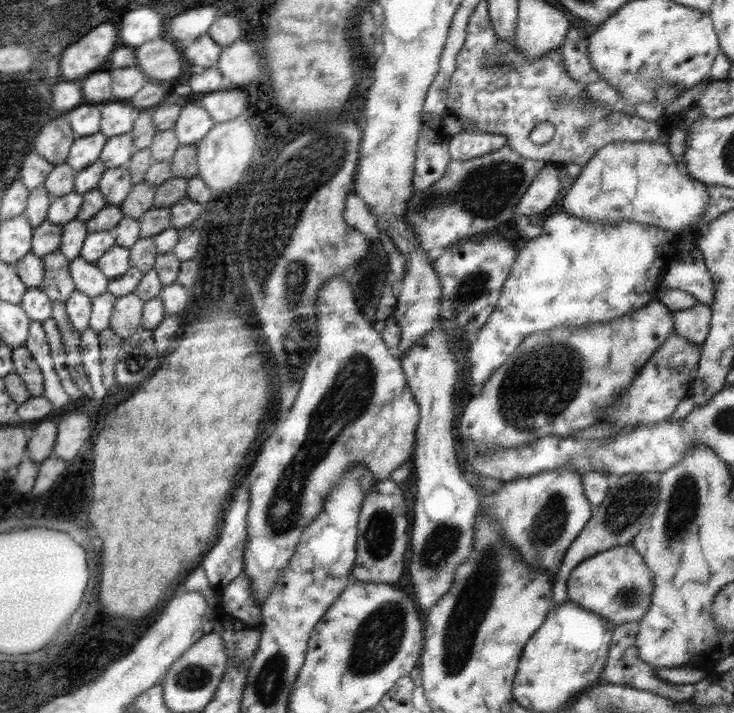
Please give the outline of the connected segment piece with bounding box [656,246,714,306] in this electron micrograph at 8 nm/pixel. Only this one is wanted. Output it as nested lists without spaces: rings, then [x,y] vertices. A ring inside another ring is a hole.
[[[694,246],[688,255],[674,258],[667,265],[657,287],[656,298],[660,297],[663,290],[676,288],[691,294],[697,302],[711,306],[714,300],[714,285],[702,253]]]

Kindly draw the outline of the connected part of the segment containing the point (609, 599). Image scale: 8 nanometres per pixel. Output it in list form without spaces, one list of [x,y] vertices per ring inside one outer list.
[[[632,544],[614,547],[586,558],[570,573],[567,584],[568,601],[607,618],[615,625],[640,622],[654,594],[650,569]]]

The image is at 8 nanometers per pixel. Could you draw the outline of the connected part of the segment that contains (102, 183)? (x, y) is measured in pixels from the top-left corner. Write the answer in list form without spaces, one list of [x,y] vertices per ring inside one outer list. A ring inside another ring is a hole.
[[[126,166],[107,168],[100,177],[97,189],[102,193],[107,205],[120,206],[133,187]]]

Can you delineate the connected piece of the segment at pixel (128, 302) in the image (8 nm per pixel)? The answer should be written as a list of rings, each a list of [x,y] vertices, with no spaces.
[[[134,293],[116,297],[109,327],[123,339],[132,336],[138,329],[142,328],[144,303]]]

